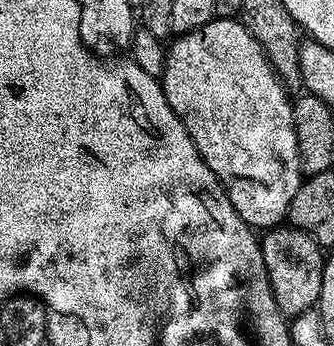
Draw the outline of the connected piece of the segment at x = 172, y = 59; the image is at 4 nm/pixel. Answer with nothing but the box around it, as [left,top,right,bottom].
[160,17,304,229]

